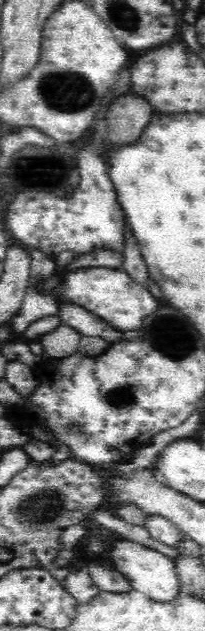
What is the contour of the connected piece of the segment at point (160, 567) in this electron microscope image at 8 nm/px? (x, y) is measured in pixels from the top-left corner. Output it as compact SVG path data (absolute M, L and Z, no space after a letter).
M120 540L110 546L108 554L116 572L120 572L127 579L134 591L140 591L158 602L172 602L176 600L177 594L180 594L181 583L176 574L176 562L152 547L142 546L132 540Z

